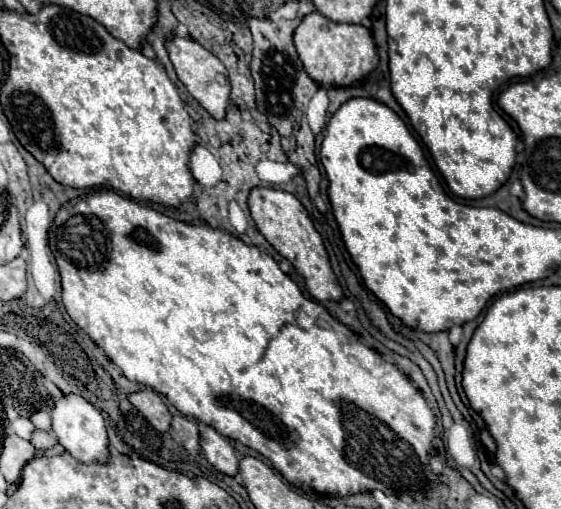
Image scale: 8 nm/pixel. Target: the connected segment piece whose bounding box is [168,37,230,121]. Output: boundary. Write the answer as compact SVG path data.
M174 37L168 43L168 53L170 59L174 63L174 69L178 73L178 79L186 85L186 89L190 91L190 95L218 121L222 121L226 117L226 105L228 105L228 97L230 97L230 81L226 77L226 67L220 63L220 59L216 55L212 55L208 49L204 49L200 43L196 43L194 39L182 39L182 37Z

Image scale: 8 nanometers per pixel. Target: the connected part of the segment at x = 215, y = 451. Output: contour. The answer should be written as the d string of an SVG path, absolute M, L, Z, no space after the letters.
M202 427L202 451L208 463L224 475L234 477L238 473L238 455L232 445L212 427Z

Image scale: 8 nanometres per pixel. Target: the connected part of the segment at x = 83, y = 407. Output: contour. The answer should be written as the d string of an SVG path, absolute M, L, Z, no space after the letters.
M64 395L62 399L54 401L54 409L50 411L54 433L66 451L78 459L80 463L108 463L108 431L104 417L98 409L94 409L88 401L78 395Z

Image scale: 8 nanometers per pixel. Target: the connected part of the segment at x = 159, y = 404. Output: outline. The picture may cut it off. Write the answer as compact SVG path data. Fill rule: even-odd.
M138 391L138 393L132 393L128 395L130 403L150 421L150 425L160 431L160 433L166 433L170 431L170 423L172 423L172 413L170 409L166 407L166 403L162 401L162 397L154 391Z

